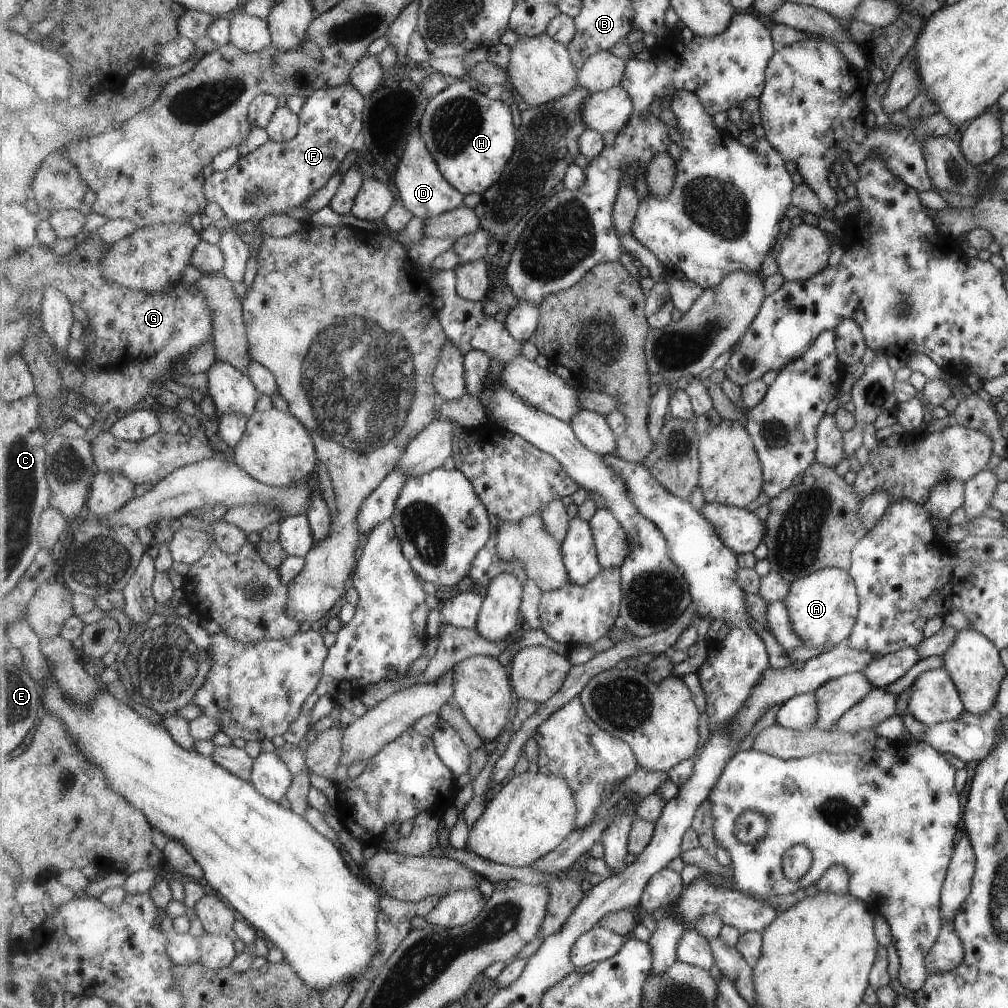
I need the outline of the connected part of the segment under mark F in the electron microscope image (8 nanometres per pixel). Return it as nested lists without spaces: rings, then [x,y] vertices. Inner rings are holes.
[[[351,83],[316,90],[299,114],[299,134],[285,142],[268,140],[227,170],[213,172],[204,186],[208,201],[217,203],[225,216],[237,223],[255,218],[259,223],[267,215],[304,206],[339,172],[345,156],[356,148],[353,142],[364,130],[365,107],[366,96]]]

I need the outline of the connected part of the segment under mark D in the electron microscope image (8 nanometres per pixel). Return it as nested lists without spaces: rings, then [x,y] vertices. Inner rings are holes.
[[[420,126],[410,134],[405,150],[400,155],[394,180],[403,204],[420,219],[436,217],[463,205],[465,195],[441,172],[436,158],[433,158],[428,144],[423,140]]]

